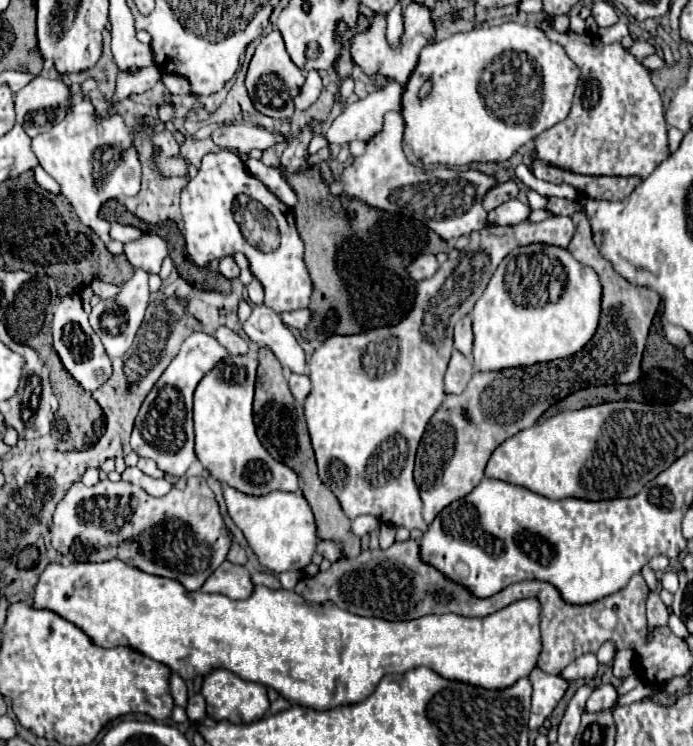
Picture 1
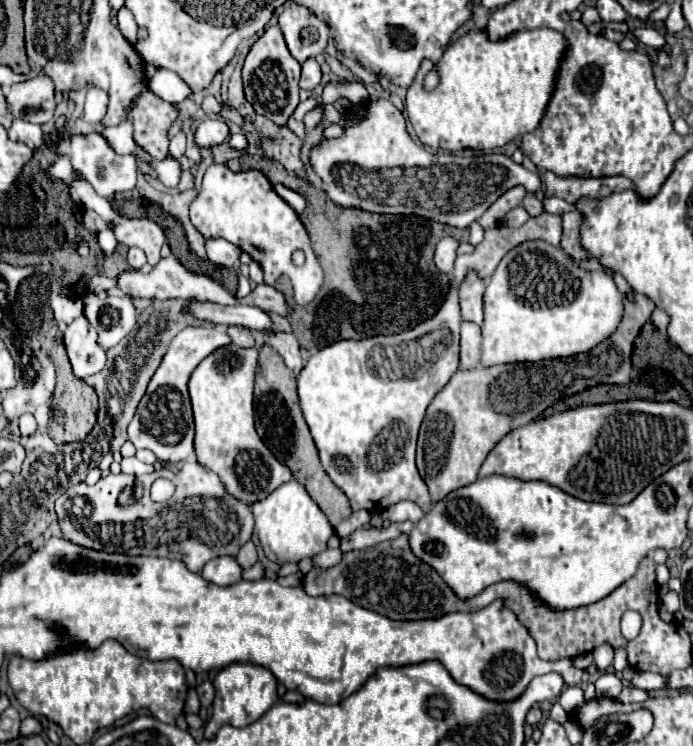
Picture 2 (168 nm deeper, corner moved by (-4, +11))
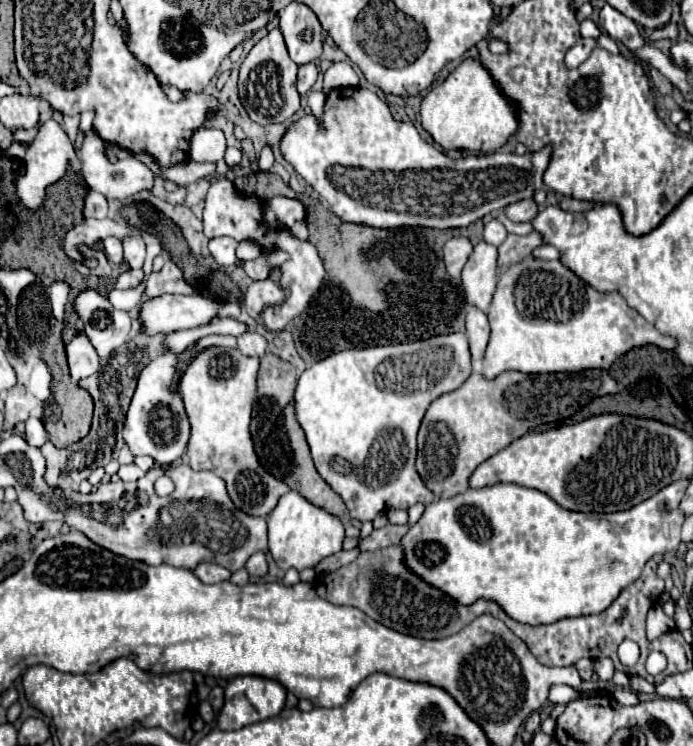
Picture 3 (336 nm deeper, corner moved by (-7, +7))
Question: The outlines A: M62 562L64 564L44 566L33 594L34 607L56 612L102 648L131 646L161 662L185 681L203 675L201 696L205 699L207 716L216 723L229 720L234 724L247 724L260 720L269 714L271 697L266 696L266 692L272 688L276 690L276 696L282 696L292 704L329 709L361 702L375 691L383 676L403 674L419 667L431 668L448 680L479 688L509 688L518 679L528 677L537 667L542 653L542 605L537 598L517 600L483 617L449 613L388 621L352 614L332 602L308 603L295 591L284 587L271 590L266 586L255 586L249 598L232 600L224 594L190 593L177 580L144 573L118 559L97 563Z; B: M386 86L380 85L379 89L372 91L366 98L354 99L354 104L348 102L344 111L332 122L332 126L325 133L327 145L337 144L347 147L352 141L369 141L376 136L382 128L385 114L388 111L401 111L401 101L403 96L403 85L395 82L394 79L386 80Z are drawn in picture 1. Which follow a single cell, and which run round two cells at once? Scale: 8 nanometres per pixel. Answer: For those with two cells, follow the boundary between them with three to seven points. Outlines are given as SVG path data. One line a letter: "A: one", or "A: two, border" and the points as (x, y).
A: two, border (203, 675), (207, 671), (219, 666), (232, 671), (243, 679), (262, 683), (268, 690)
B: one

